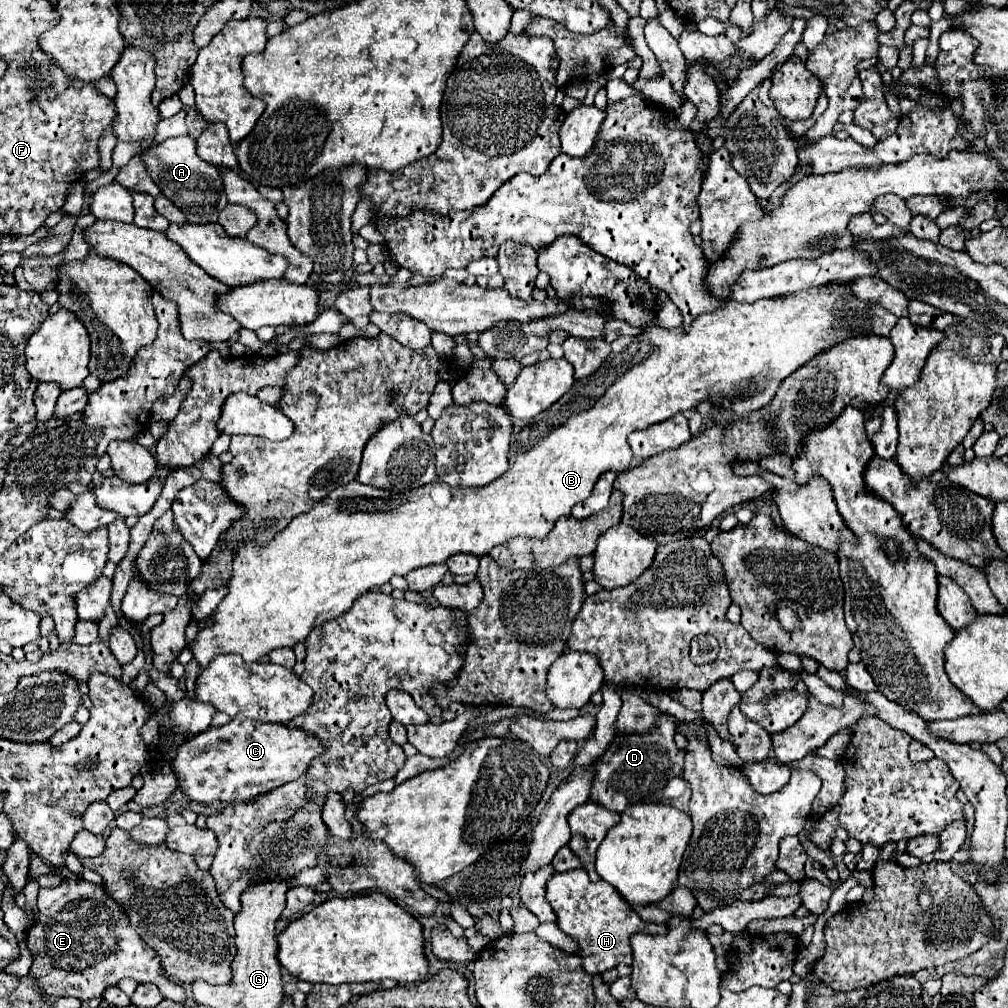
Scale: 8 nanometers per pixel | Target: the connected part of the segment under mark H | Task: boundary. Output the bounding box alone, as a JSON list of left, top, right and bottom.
[546,868,666,976]

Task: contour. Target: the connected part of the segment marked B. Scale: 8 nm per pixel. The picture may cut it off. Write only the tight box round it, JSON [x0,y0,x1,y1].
[190,284,896,668]

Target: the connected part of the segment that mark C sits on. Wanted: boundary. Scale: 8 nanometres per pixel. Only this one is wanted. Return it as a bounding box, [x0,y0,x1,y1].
[172,716,324,804]

